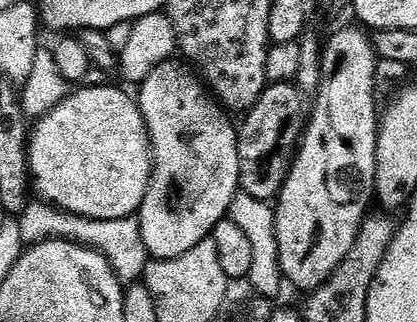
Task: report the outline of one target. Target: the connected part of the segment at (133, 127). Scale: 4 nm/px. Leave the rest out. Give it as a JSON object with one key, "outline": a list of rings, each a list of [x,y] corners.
{"outline":[[[98,85],[95,89],[82,89],[79,93],[63,96],[62,102],[55,109],[48,111],[43,117],[33,122],[30,131],[30,180],[35,194],[38,193],[45,204],[62,210],[63,213],[74,213],[77,217],[91,217],[93,221],[117,221],[123,217],[133,217],[142,208],[146,200],[146,192],[152,184],[152,142],[150,132],[146,130],[146,119],[140,105],[137,105],[128,94],[127,90],[109,89],[106,85]]]}

